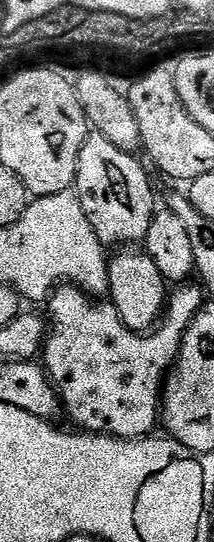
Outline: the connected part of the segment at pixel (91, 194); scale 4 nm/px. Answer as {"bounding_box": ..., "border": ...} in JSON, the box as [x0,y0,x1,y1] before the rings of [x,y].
{"bounding_box":[76,134,156,246],"border":[[[99,134],[87,135],[84,146],[80,150],[76,191],[84,206],[84,214],[92,222],[98,240],[103,246],[111,246],[110,244],[134,246],[145,241],[148,234],[148,226],[154,217],[156,203],[154,204],[154,192],[150,189],[150,180],[146,177],[146,172],[142,169],[138,158],[137,155],[118,149],[108,138]]]}

